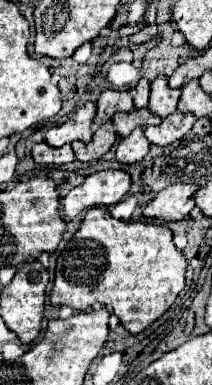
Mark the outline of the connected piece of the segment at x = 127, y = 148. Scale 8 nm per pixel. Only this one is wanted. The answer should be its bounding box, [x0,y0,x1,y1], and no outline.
[117,129,149,163]

